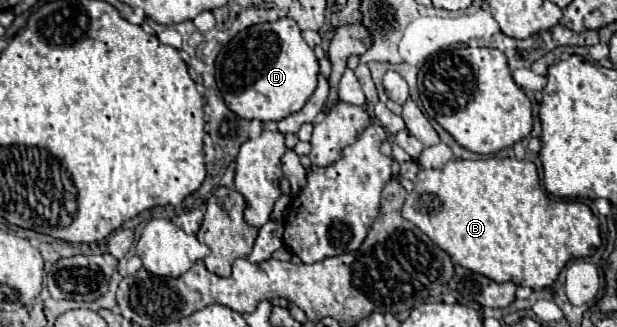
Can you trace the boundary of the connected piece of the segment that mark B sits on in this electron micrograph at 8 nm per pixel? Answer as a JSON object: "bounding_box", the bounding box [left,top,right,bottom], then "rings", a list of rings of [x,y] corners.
{"bounding_box":[402,157,600,289],"rings":[[[488,157],[478,161],[452,159],[442,169],[420,169],[414,191],[408,193],[402,207],[402,217],[424,231],[456,265],[486,275],[496,283],[516,281],[534,289],[550,287],[570,259],[588,257],[600,245],[598,219],[588,205],[548,197],[540,187],[536,165],[510,157]]]}

